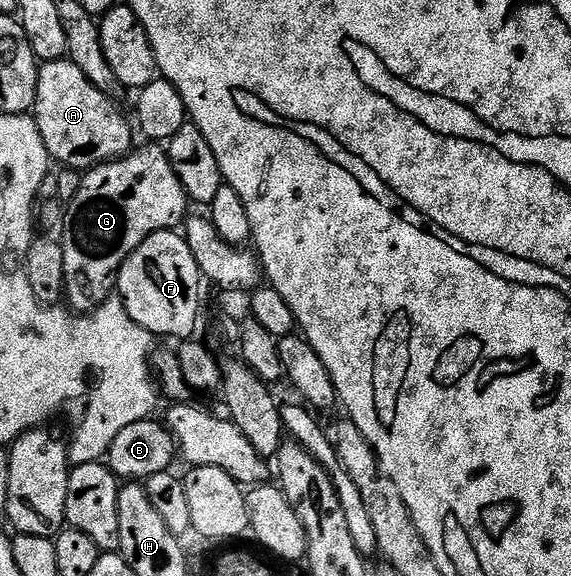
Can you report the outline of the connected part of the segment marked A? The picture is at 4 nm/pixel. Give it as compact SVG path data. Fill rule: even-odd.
M69 59L43 61L38 66L38 86L36 87L36 103L32 116L40 131L40 139L44 139L44 147L50 152L59 166L79 171L89 171L96 165L105 165L108 161L117 161L131 152L135 144L134 133L130 130L132 121L118 110L119 102L103 91L97 90L89 82L83 71Z

